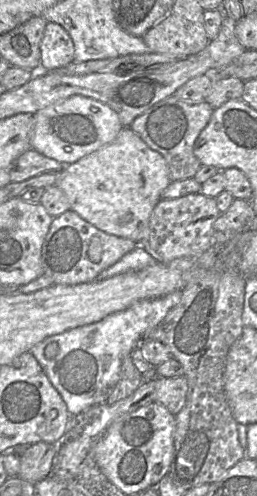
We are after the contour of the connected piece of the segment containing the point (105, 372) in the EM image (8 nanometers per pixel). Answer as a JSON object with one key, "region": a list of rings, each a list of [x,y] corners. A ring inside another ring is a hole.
{"region":[[[175,291],[160,298],[139,301],[98,322],[48,336],[31,348],[30,352],[61,395],[71,415],[106,402],[106,392],[121,378],[123,359],[141,344],[147,333],[163,320],[180,298],[181,291]],[[50,343],[58,343],[60,348],[54,358],[45,355],[45,348]]]}

